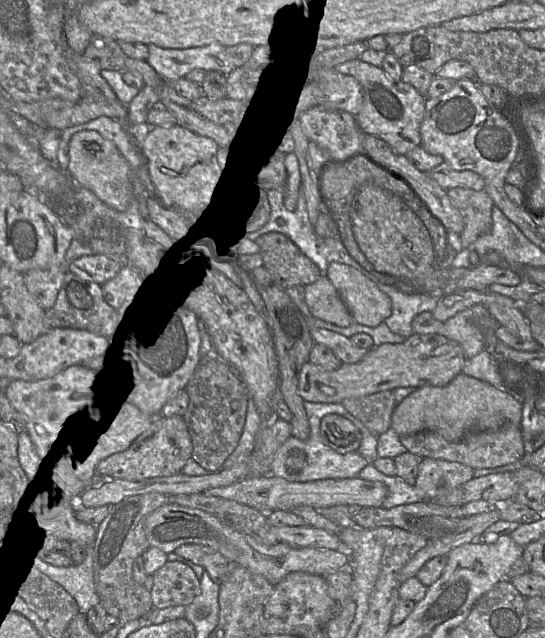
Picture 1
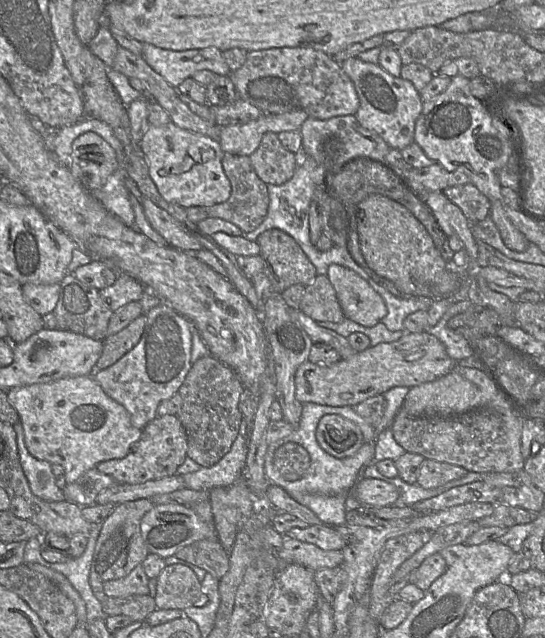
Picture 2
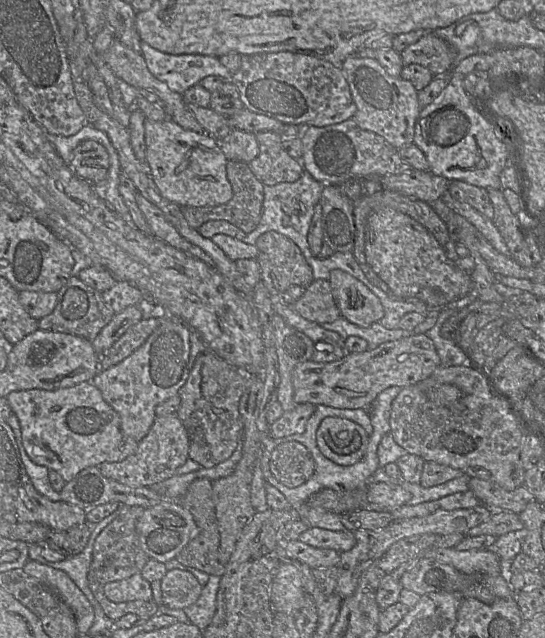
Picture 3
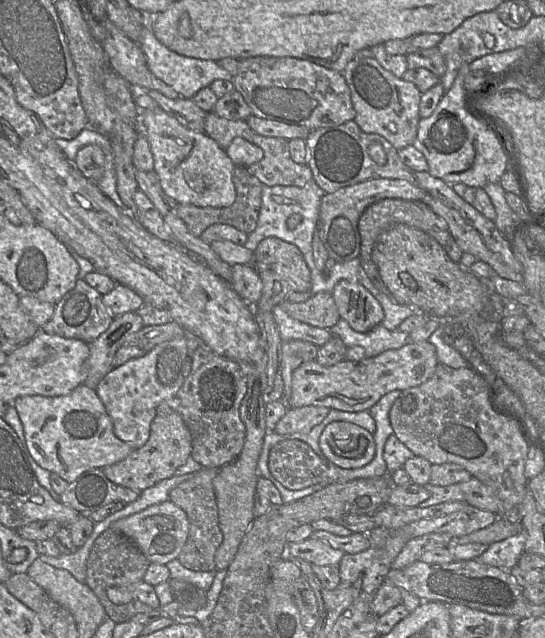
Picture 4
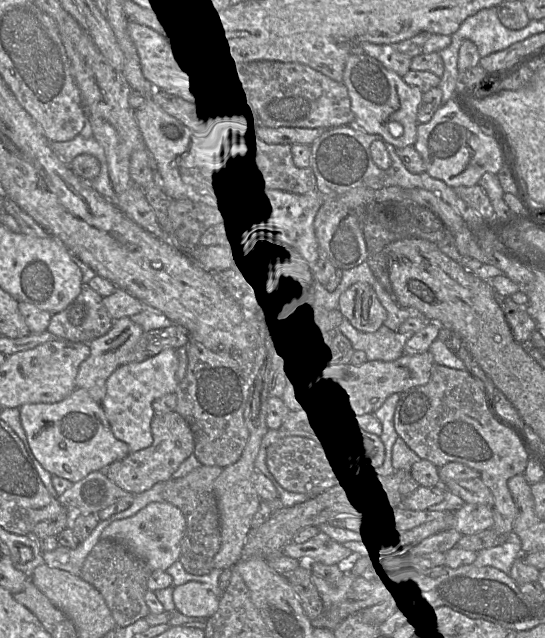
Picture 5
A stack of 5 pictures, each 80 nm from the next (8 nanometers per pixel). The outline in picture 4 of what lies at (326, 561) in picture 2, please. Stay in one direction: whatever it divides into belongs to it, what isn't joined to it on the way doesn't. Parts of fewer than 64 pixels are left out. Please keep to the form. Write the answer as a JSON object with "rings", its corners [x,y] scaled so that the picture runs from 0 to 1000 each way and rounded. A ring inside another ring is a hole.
{"rings":[[[567,843],[547,851],[528,851],[527,873],[552,876],[580,887],[622,886],[631,865],[609,859],[600,850]]]}

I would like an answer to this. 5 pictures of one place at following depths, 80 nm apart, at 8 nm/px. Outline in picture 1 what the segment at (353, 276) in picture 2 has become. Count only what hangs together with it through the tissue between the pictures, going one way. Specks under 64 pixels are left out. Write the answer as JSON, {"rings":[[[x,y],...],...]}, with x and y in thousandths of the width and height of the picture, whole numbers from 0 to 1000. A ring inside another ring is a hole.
{"rings":[[[609,409],[596,426],[650,505],[690,513],[719,491],[716,466],[650,418]]]}

